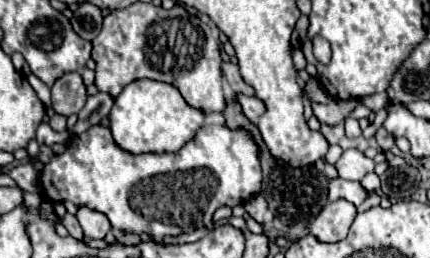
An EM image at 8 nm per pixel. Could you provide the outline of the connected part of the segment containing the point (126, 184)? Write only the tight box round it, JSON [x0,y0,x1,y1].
[39,114,261,239]

